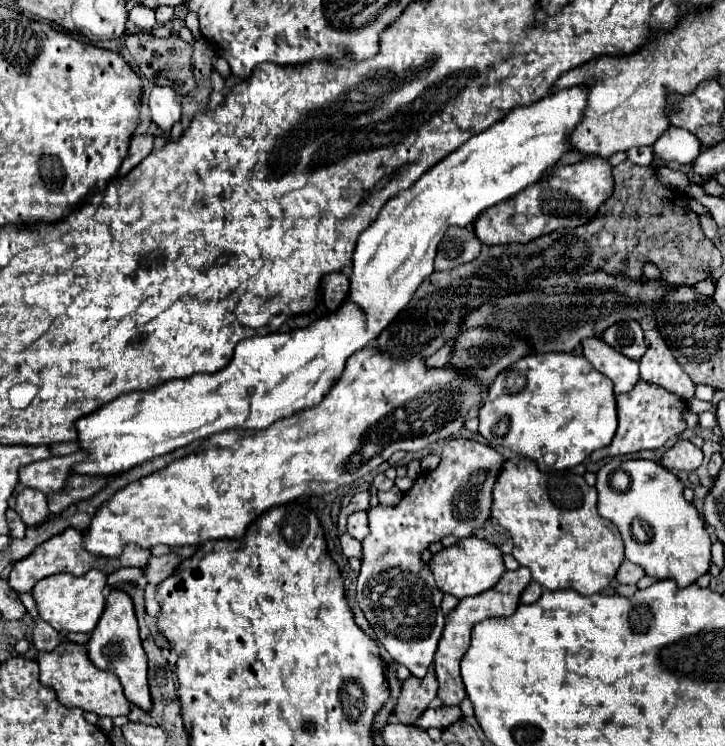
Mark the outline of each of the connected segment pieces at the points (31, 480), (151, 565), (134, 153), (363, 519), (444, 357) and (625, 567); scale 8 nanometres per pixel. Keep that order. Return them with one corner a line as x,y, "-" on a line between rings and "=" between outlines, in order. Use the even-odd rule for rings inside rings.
81,450
67,456
53,456
39,462
31,462
19,470
19,484
25,488
41,490
43,494
53,494
65,486
65,480
75,462
81,462
87,454
=
175,554
149,558
145,568
143,568
143,576
147,578
149,584
159,584
161,580
165,580
179,566
179,562
181,562
181,558
175,556
=
135,134
131,140
131,148
129,148
129,156
125,158
125,162
121,164
119,174
127,174
133,166
137,166
149,152
153,150
153,136
151,134
=
353,512
347,520
347,532
357,538
357,540
363,540
367,534
369,534
369,528
367,528
367,514
365,512
=
449,342
443,350
439,350
437,354
433,354
431,358
427,358
427,360
425,360
425,366
427,366
427,368
443,368
443,366
449,362
451,350
453,350
453,342
=
623,562
615,574
615,580
619,584
637,584
637,580
643,576
643,568
631,564
631,562

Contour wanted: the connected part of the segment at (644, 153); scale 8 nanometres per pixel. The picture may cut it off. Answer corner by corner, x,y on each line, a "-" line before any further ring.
631,148
625,154
627,154
627,160
631,160
633,164
651,164
651,160
653,160
653,150
651,148
639,148
639,150

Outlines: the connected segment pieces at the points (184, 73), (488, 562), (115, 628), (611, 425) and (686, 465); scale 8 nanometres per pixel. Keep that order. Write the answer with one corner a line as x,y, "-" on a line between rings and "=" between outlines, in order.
135,32
125,38
125,46
135,52
135,60
139,64
139,70
153,84
171,86
171,88
179,90
179,94
187,94
195,88
195,78
193,78
193,70
191,70
193,44
183,42
177,34
173,34
169,38
157,38
151,32
=
475,536
463,538
459,540
455,546
451,548
443,548
441,552
437,552
431,562
429,568
435,576
437,586
445,592
445,594
453,594
459,600
465,596
475,596
481,594
489,588
493,588
503,572
505,572
505,564
503,564
503,554
499,552
499,548
495,548
493,544
489,544
487,540
479,540
=
113,590
109,594
107,604
105,604
105,612
103,612
97,628
91,632
91,638
87,642
87,652
89,652
91,662
97,668
109,670
121,680
125,696
131,704
135,704
147,712
153,708
153,700
151,700
151,692
149,692
149,684
147,684
147,656
141,648
133,602
125,592
=
547,352
547,354
531,354
521,358
503,370
495,382
491,384
487,398
479,410
479,434
487,444
507,446
515,454
531,458
539,466
543,466
543,456
553,452
557,462
553,468
565,470
581,464
591,456
593,450
605,448
617,430
617,410
615,410
615,394
613,382
597,372
585,356
575,356
571,352
=
679,440
673,448
669,448
661,460
667,470
683,470
691,472
699,468
703,462
703,452
689,440

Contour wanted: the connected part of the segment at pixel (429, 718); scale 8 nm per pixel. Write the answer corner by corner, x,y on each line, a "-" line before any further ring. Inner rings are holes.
441,706
441,708
427,708
423,712
423,716
419,716
419,720
415,722
419,728
427,730
427,728
439,728
445,730
447,726
451,726
453,722
457,722
461,718
461,708
453,708
453,706

